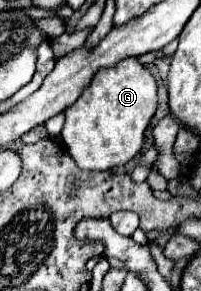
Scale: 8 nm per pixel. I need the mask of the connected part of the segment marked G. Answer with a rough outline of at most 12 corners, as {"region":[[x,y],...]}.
{"region":[[136,58],[100,68],[62,140],[82,170],[128,164],[158,110]]}

